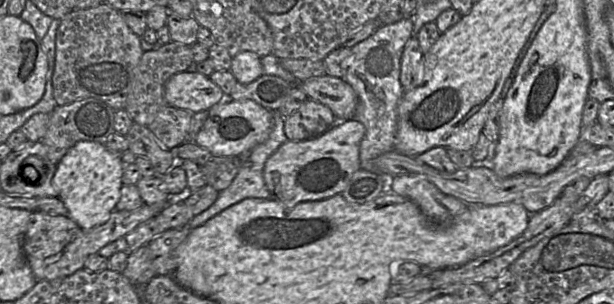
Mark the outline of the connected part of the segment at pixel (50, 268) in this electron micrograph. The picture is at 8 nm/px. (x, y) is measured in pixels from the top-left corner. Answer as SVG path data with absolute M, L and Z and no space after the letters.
M143 203L131 211L113 211L109 219L90 230L81 229L68 216L51 216L41 211L31 214L23 241L23 252L37 281L51 281L84 269L88 256L98 253L107 244L123 238L143 222L157 216L168 203Z

